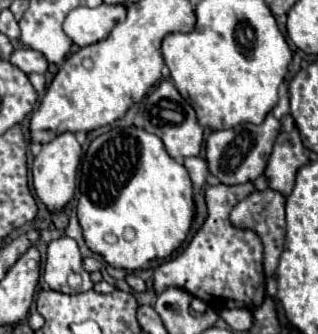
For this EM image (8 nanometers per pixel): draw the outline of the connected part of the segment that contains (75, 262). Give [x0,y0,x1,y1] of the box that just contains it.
[43,237,93,293]

